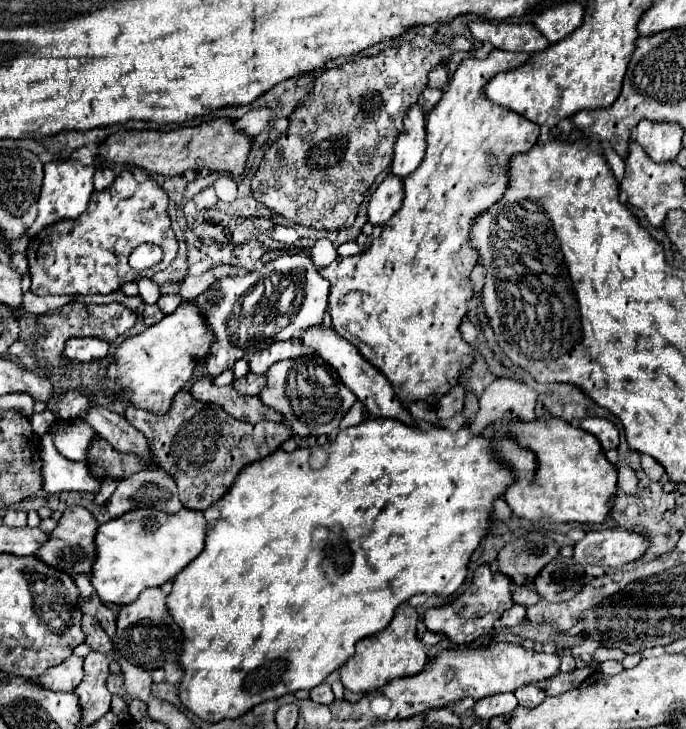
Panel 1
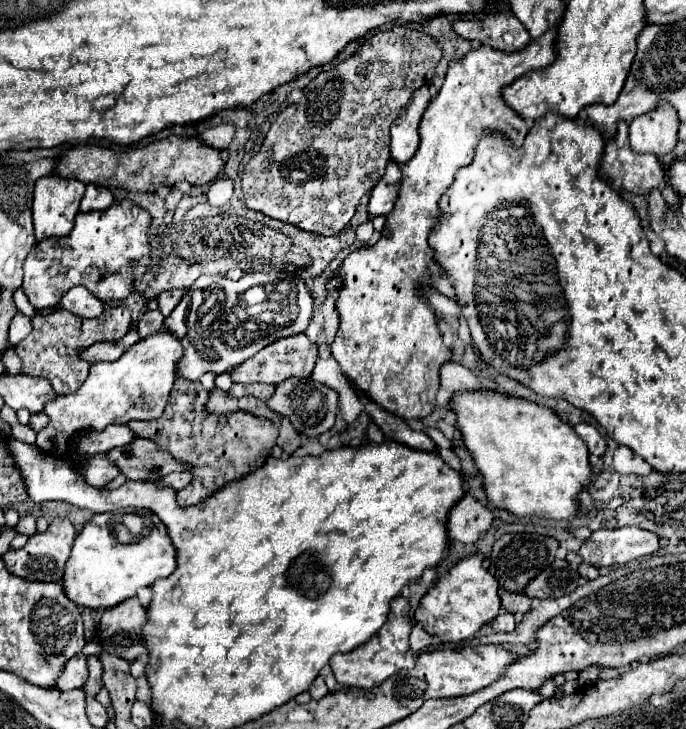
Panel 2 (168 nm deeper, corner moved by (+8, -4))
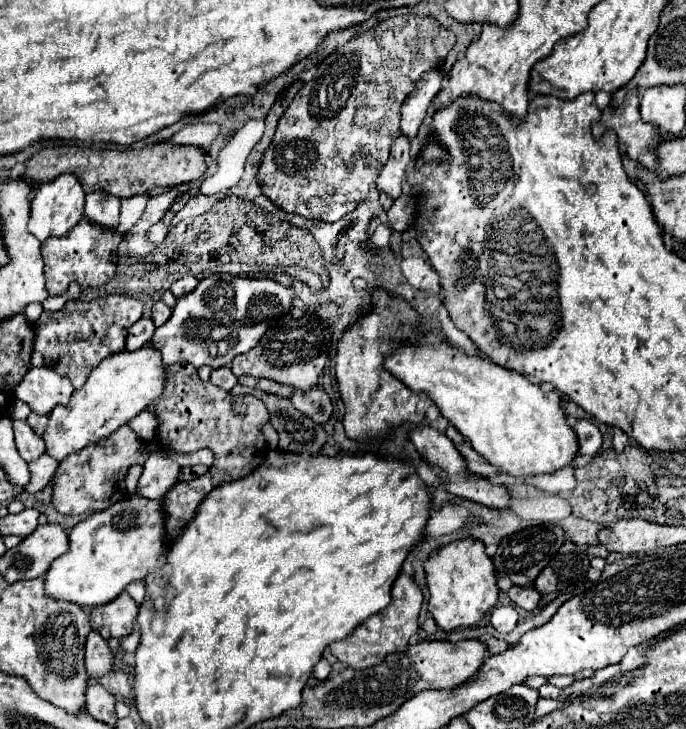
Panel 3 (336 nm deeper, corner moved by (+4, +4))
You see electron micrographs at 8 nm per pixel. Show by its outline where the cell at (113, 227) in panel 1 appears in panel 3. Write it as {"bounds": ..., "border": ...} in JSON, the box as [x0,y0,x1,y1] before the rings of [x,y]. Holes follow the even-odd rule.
{"bounds":[42,220,122,296],"border":[[[82,220],[76,228],[68,230],[68,234],[60,238],[48,238],[42,244],[44,258],[44,276],[46,290],[50,296],[58,296],[68,290],[70,282],[78,282],[80,286],[100,286],[114,278],[116,272],[116,248],[122,242],[122,232],[104,230]]]}

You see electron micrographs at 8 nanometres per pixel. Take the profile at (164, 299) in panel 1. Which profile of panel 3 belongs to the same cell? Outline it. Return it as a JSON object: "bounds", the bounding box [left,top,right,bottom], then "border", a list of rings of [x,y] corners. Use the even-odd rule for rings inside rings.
{"bounds":[170,276,198,298],"border":[[[184,276],[184,278],[176,280],[170,290],[172,290],[172,294],[174,294],[176,298],[180,298],[180,296],[186,296],[188,292],[192,292],[192,290],[196,288],[196,284],[198,284],[196,276]]]}

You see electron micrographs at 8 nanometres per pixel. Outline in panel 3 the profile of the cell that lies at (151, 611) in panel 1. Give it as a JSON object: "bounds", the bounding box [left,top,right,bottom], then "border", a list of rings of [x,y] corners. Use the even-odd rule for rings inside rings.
{"bounds":[90,592,138,638],"border":[[[128,592],[116,596],[116,600],[96,606],[90,614],[90,626],[104,638],[124,638],[132,632],[132,622],[138,616],[138,604],[130,598]]]}

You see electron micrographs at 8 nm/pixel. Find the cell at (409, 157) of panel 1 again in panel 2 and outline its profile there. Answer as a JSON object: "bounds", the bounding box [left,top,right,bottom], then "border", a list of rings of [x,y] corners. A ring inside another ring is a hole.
{"bounds":[390,86,430,164],"border":[[[428,86],[418,88],[412,96],[412,100],[408,102],[408,106],[404,108],[404,112],[392,122],[390,128],[390,136],[392,136],[392,144],[390,144],[390,156],[392,162],[396,164],[406,164],[418,150],[418,124],[420,118],[430,102],[430,90]]]}

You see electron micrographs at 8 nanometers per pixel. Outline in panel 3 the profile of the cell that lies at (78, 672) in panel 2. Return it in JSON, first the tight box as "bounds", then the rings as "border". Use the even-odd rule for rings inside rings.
{"bounds":[86,632,114,680],"border":[[[90,632],[86,638],[86,670],[92,680],[98,680],[100,676],[108,674],[114,668],[114,652],[108,648],[108,642],[96,634]]]}

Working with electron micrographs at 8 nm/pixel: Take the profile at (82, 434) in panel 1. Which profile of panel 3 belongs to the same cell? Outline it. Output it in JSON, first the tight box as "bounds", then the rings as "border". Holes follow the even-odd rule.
{"bounds":[130,410,158,440],"border":[[[144,410],[140,416],[136,416],[130,422],[130,428],[142,438],[142,440],[152,440],[156,436],[156,428],[158,428],[158,418],[156,414],[152,414],[150,410]]]}

